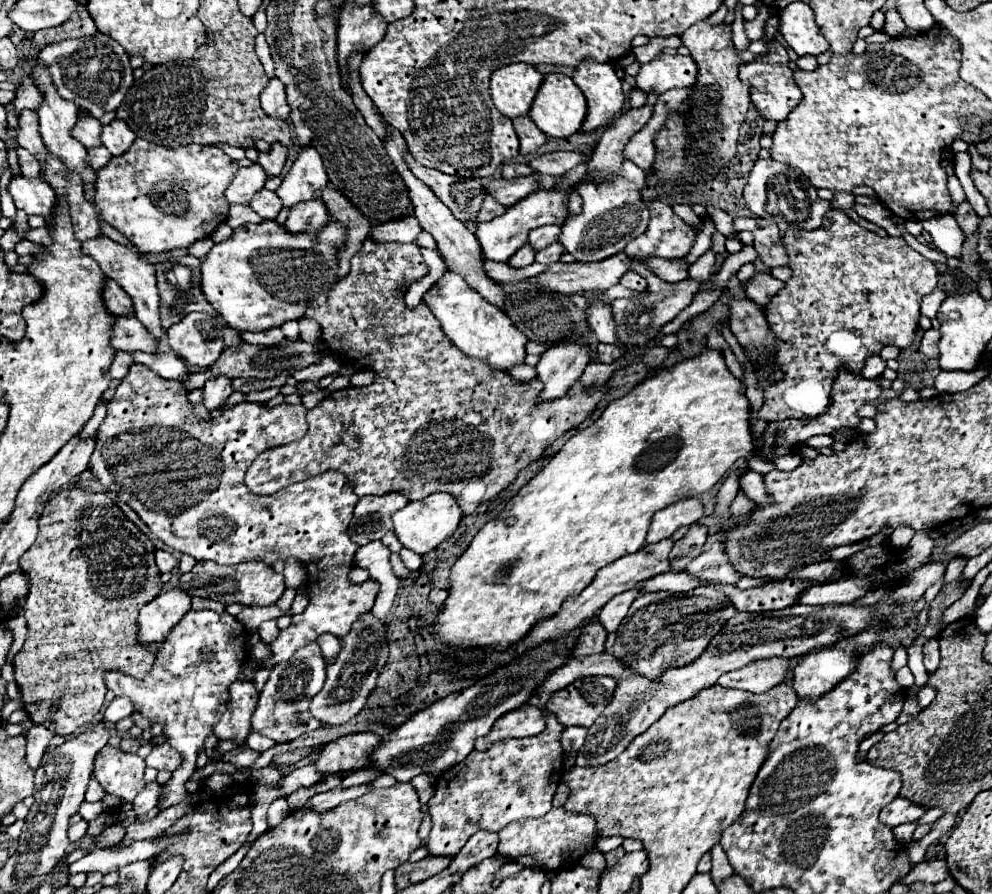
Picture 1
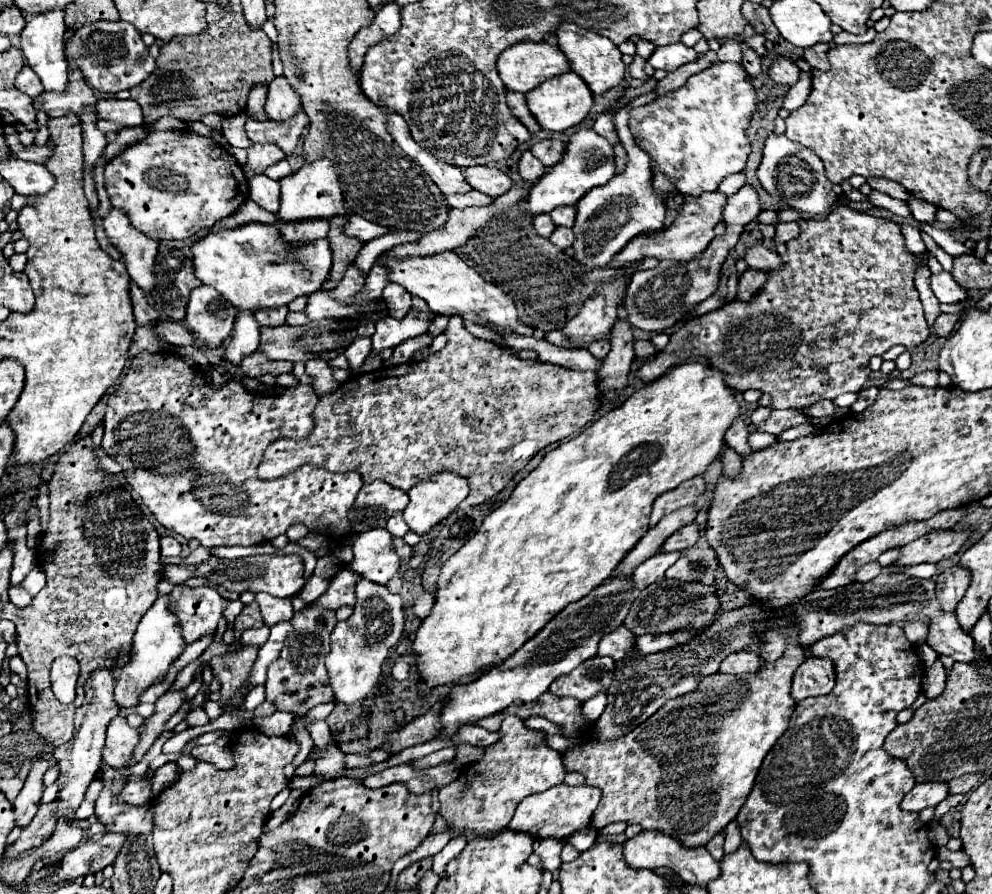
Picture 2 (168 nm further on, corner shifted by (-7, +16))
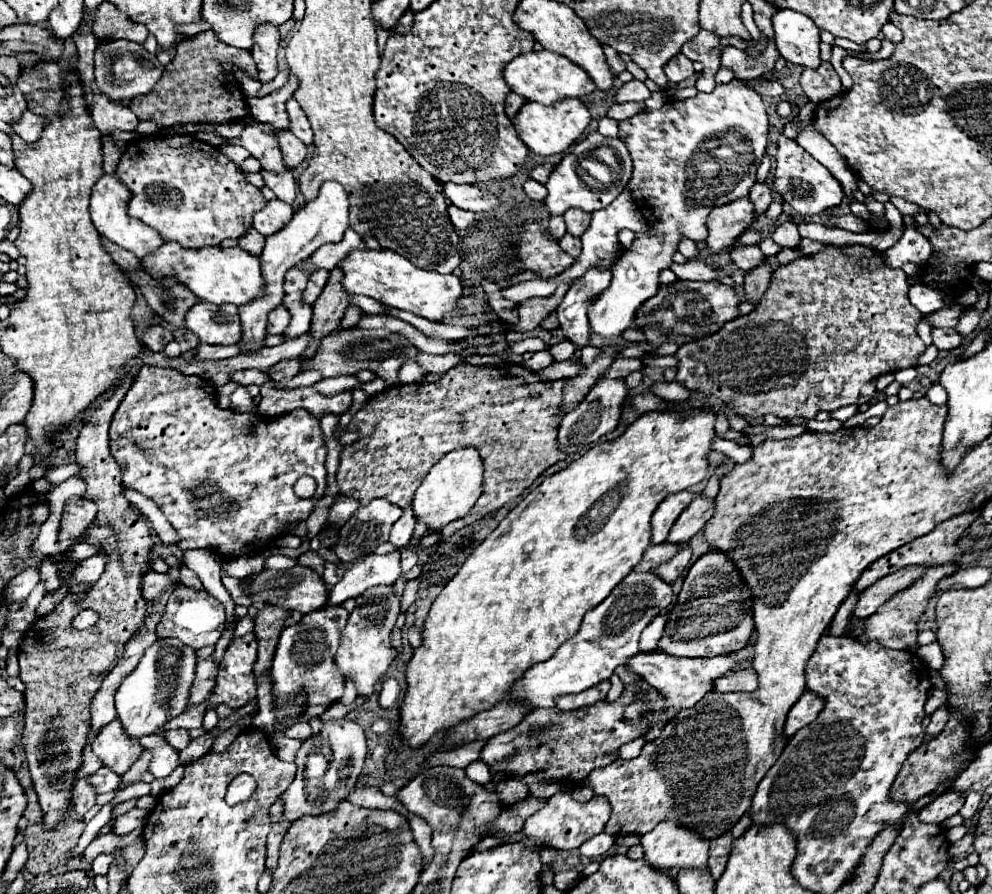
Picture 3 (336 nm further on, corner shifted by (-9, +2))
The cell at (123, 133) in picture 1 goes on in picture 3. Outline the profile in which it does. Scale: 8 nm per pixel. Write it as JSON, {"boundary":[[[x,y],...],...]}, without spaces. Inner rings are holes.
{"boundary":[[[94,94],[90,114],[102,134],[112,134],[114,130],[136,130],[138,126],[136,114],[122,102],[110,102],[106,94]]]}

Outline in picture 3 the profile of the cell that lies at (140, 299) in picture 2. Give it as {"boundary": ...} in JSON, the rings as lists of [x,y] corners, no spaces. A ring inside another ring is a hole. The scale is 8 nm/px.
{"boundary":[[[150,326],[146,332],[144,332],[144,344],[148,350],[152,352],[162,352],[164,346],[172,340],[172,332],[164,326]]]}

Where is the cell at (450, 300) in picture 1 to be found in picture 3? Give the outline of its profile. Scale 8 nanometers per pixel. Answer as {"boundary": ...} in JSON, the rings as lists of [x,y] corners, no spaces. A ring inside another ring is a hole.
{"boundary":[[[352,250],[344,260],[338,262],[338,268],[344,272],[342,286],[348,294],[364,294],[386,306],[394,306],[428,320],[440,320],[446,316],[458,316],[458,298],[460,298],[460,278],[454,274],[438,274],[432,270],[420,270],[404,256],[392,250]]]}

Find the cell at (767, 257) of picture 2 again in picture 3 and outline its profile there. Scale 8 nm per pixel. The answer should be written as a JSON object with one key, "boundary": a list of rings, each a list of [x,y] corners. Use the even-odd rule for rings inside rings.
{"boundary":[[[736,244],[730,248],[730,258],[744,272],[748,272],[764,262],[764,254],[758,246],[742,246],[742,244]]]}

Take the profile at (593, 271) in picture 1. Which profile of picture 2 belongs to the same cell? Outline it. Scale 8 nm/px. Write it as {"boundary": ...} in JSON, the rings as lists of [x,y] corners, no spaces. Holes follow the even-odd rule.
{"boundary":[[[704,192],[700,196],[686,196],[678,210],[676,220],[668,228],[656,230],[654,234],[636,236],[636,240],[630,240],[626,244],[624,252],[620,252],[620,256],[616,256],[616,260],[612,260],[612,264],[608,264],[608,268],[618,270],[626,262],[644,260],[650,256],[654,256],[656,260],[680,260],[680,262],[688,262],[688,260],[696,258],[700,252],[704,252],[704,248],[714,238],[714,226],[722,220],[724,204],[726,204],[726,196],[722,196],[720,192]]]}

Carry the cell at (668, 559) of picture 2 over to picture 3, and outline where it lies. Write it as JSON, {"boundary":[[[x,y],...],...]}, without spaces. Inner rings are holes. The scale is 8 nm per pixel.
{"boundary":[[[678,544],[678,554],[674,558],[670,558],[670,562],[664,562],[660,568],[656,568],[658,576],[662,576],[662,580],[666,580],[668,584],[672,584],[688,566],[690,556],[692,556],[692,548],[690,544]]]}

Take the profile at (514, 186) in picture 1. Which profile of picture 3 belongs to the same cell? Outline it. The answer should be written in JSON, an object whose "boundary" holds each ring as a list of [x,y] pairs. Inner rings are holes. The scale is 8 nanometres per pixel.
{"boundary":[[[440,184],[442,194],[450,200],[450,204],[462,208],[462,210],[470,210],[470,212],[486,212],[486,210],[494,210],[500,200],[486,192],[480,190],[478,186],[458,186],[458,184]]]}

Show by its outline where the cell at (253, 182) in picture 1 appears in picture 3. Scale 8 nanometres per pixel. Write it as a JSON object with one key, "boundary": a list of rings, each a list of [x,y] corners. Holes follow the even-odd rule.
{"boundary":[[[262,122],[248,124],[240,138],[229,140],[229,144],[244,146],[256,160],[260,160],[264,170],[270,172],[282,172],[286,166],[282,164],[282,152],[278,146],[278,140],[274,134],[270,134],[270,128]]]}

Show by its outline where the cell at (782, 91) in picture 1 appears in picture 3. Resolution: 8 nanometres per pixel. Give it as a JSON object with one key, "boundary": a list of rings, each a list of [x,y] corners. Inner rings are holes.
{"boundary":[[[748,80],[748,86],[752,86],[760,96],[774,96],[780,98],[784,94],[784,88],[776,80]]]}

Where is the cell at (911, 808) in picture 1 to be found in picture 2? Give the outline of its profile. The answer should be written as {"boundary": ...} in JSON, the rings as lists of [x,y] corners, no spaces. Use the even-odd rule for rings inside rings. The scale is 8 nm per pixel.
{"boundary":[[[932,782],[932,784],[916,784],[908,796],[900,802],[900,808],[910,812],[920,812],[922,808],[936,806],[948,796],[948,784],[946,782]]]}

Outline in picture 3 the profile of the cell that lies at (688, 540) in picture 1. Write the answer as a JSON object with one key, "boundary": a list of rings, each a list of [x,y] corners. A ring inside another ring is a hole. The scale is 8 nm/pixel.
{"boundary":[[[664,542],[664,544],[658,544],[658,546],[650,546],[650,548],[644,552],[642,560],[638,562],[636,570],[638,570],[638,572],[654,570],[654,568],[658,568],[662,562],[670,560],[676,552],[678,552],[678,548],[676,548],[674,544],[670,544],[670,542]]]}

